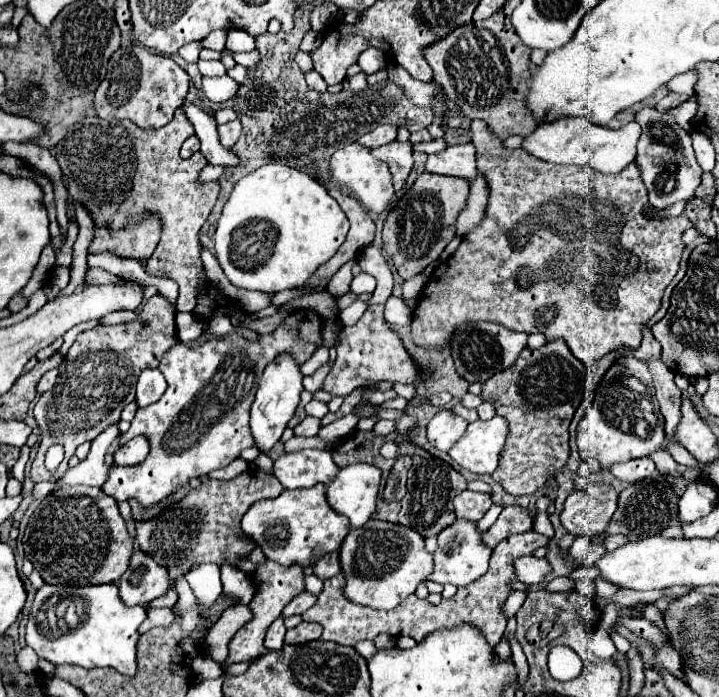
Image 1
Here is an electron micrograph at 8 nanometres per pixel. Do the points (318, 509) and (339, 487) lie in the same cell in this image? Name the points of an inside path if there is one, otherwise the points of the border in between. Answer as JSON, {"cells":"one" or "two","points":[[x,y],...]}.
{"cells":"two","points":[[326,486],[325,495],[327,498],[327,503],[337,513],[340,513],[341,515],[347,517],[347,519],[350,521],[351,530]]}

